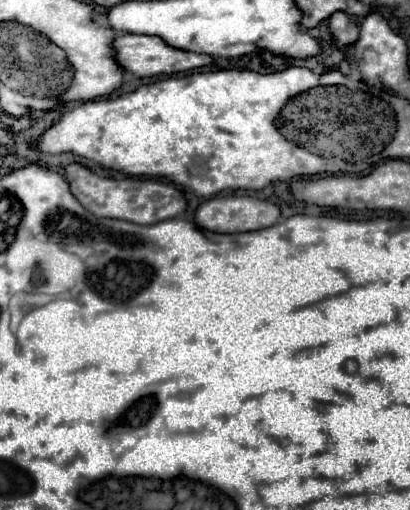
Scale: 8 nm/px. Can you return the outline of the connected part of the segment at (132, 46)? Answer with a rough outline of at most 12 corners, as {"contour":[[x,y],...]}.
{"contour":[[115,33],[117,65],[135,77],[171,75],[211,63],[159,37]]}

